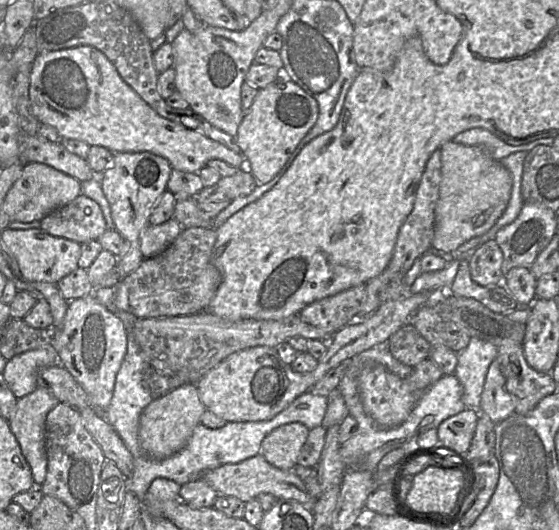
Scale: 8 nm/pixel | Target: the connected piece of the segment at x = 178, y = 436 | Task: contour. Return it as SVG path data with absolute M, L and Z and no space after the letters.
M196 384L181 385L155 398L144 408L140 416L139 437L144 453L155 459L165 459L182 450L188 444L205 410Z

